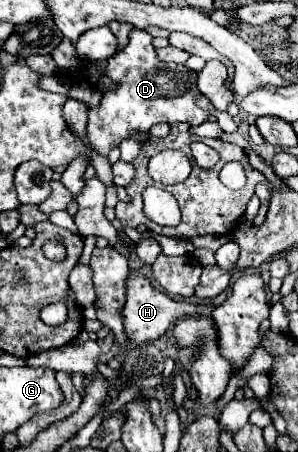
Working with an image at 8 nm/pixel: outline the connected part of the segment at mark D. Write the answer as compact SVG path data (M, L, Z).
M132 29L130 43L118 51L112 59L108 59L106 75L116 83L112 91L102 95L102 101L96 109L88 111L88 143L92 151L100 155L108 155L112 147L118 147L122 139L136 131L150 131L156 123L188 123L200 125L210 113L196 107L196 79L198 73L190 69L180 71L160 71L156 51L152 47L152 35L140 29Z

